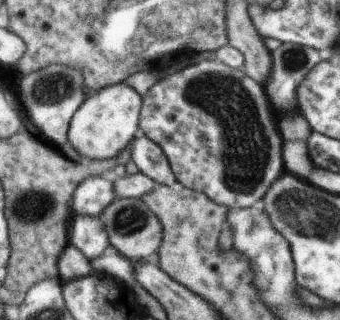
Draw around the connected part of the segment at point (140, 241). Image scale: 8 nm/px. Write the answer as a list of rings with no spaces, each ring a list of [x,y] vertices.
[[[115,198],[102,210],[99,219],[105,229],[108,243],[117,254],[126,259],[147,260],[161,246],[161,223],[141,198]]]

